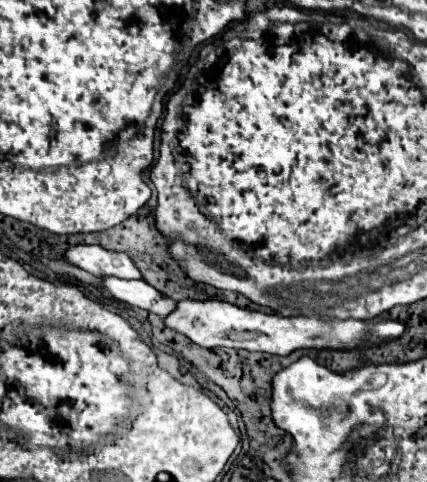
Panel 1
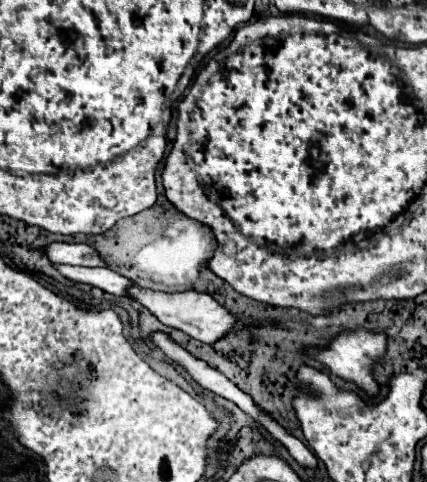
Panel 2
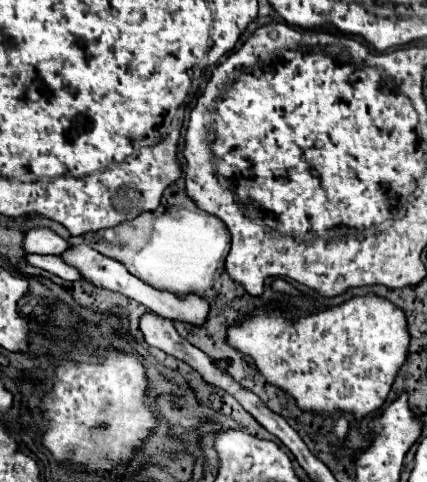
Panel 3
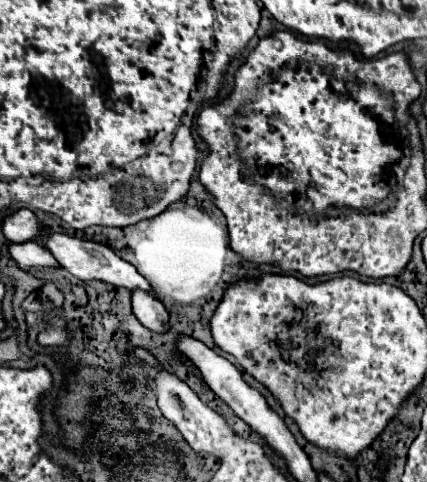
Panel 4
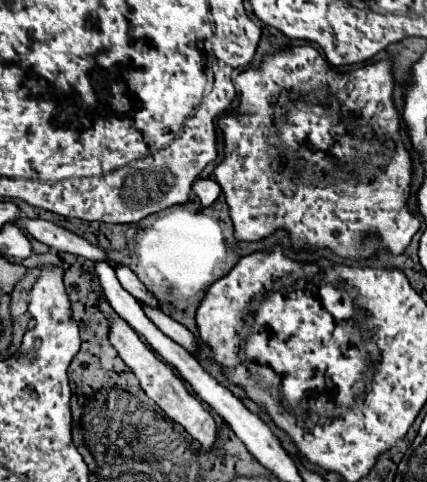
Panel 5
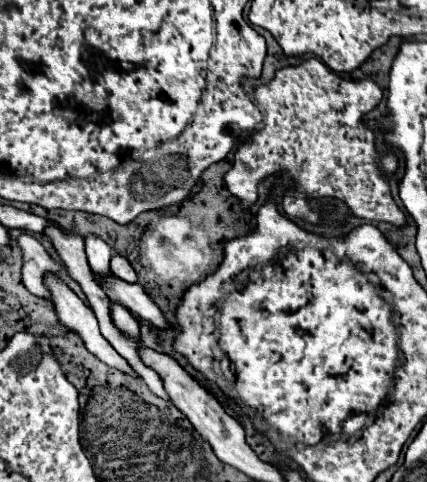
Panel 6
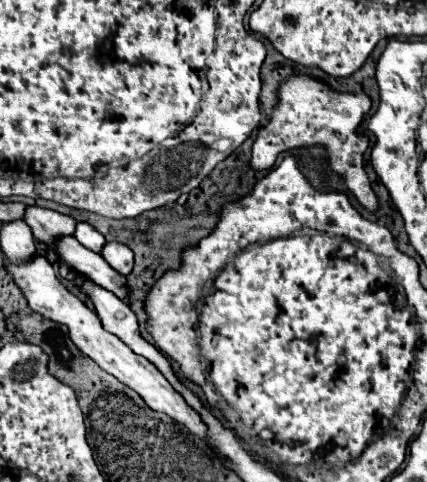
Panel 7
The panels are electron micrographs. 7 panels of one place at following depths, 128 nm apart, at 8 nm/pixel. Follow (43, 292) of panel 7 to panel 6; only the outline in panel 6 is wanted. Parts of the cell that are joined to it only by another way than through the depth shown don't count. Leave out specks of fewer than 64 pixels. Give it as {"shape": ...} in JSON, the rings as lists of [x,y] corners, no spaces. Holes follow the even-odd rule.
{"shape":[[[46,276],[46,284],[48,284],[50,292],[52,292],[52,302],[56,306],[60,322],[66,328],[70,328],[72,332],[80,334],[86,348],[96,358],[100,358],[104,364],[108,364],[110,368],[116,368],[116,370],[122,370],[126,374],[136,376],[136,372],[132,368],[128,368],[128,362],[100,334],[98,320],[96,320],[94,312],[60,278]]]}

